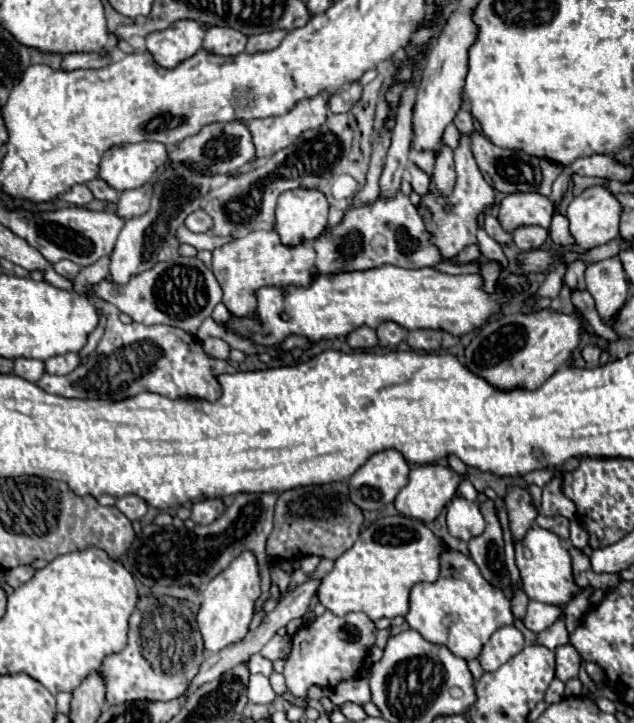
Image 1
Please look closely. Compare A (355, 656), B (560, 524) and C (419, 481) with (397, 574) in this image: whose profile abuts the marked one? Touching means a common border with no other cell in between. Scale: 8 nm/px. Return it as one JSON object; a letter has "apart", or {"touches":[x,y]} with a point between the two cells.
{"A":{"touches":[349,612]},"B":"apart","C":{"touches":[412,517]}}

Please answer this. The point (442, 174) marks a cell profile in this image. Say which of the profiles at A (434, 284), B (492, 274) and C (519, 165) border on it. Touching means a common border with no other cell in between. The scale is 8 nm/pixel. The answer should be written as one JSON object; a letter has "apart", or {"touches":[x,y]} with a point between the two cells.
{"A":"apart","B":"apart","C":"apart"}

